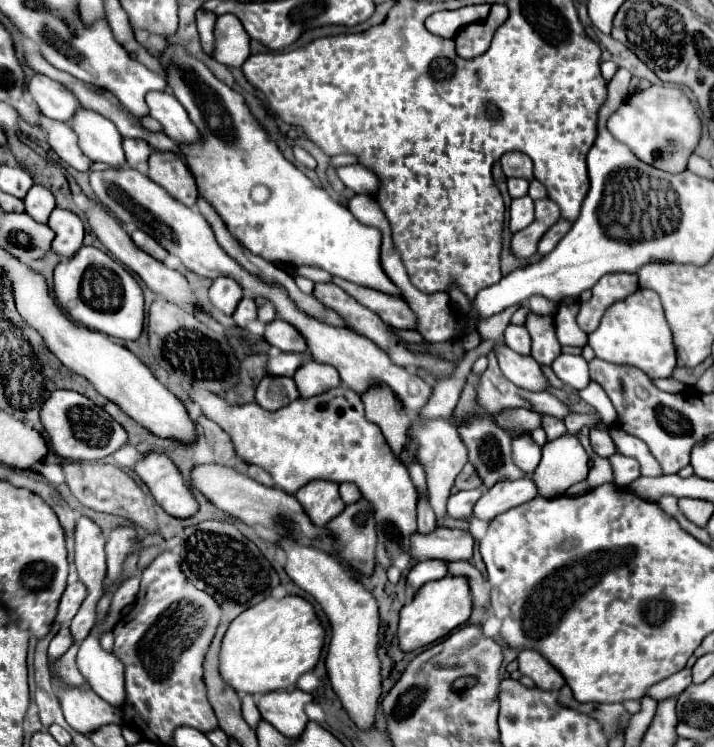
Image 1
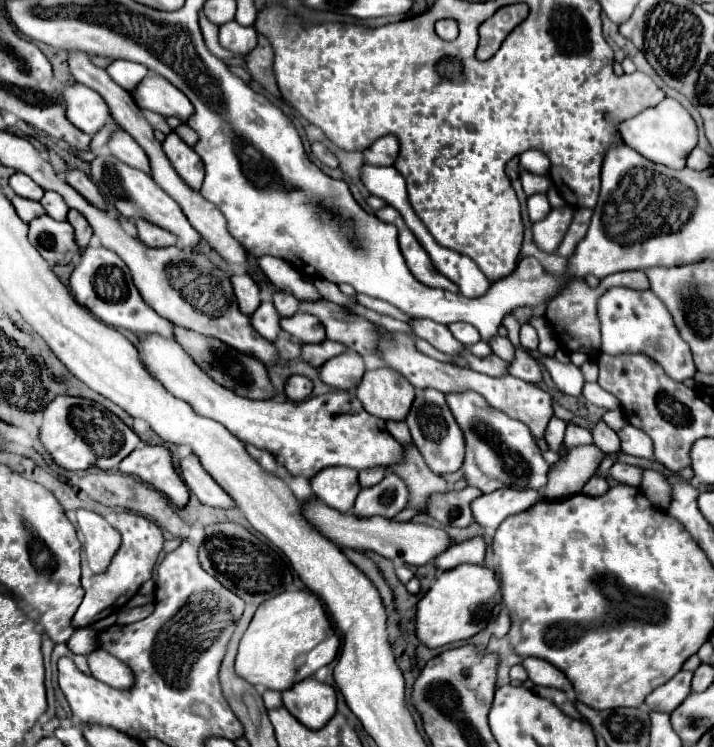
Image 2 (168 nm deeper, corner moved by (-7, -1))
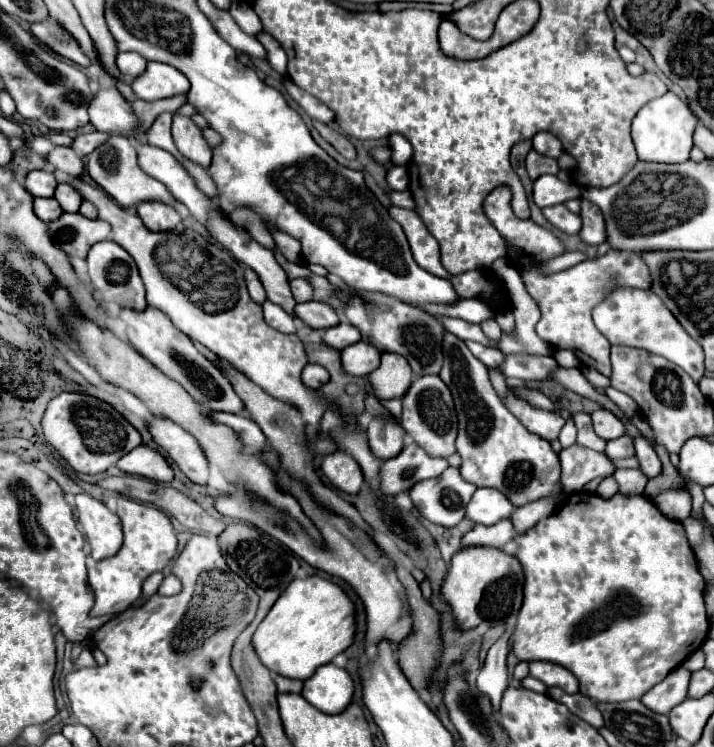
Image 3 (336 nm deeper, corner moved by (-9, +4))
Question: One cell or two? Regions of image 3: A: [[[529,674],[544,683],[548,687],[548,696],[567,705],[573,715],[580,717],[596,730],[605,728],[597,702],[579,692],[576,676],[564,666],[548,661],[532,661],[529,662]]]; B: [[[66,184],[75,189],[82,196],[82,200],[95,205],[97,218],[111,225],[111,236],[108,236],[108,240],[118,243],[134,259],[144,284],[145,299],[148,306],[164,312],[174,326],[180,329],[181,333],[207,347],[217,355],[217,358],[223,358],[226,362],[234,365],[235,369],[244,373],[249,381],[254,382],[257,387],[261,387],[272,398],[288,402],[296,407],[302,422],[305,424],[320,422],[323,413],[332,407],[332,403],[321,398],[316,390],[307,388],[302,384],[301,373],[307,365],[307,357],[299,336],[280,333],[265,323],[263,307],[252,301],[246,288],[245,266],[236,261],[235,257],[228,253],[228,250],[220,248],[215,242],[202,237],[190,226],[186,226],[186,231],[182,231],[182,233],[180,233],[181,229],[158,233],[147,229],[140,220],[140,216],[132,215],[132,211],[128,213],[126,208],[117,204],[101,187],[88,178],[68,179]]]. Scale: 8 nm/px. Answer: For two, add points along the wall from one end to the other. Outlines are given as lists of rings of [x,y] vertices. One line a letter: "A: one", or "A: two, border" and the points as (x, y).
A: two, border (548, 688), (550, 686), (559, 686), (570, 693), (579, 692)
B: one

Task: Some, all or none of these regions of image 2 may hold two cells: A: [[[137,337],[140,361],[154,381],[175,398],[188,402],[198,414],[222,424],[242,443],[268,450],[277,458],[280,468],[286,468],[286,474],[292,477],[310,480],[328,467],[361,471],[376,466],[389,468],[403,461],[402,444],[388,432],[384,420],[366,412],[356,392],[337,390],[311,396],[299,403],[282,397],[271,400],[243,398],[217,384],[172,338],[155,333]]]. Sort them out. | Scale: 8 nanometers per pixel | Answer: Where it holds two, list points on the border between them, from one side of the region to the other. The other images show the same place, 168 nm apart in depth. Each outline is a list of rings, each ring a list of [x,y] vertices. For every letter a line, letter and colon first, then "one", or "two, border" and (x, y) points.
A: one

